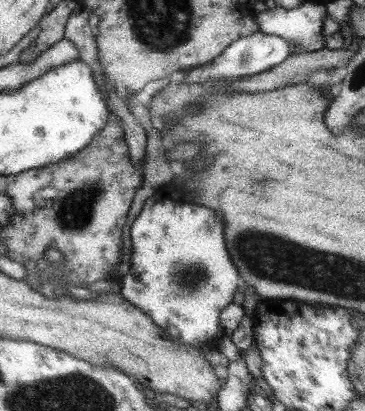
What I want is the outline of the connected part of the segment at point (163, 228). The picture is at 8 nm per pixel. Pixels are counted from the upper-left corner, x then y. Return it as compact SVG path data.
M155 194L144 200L142 209L129 230L132 248L129 271L115 280L120 295L144 312L162 331L171 334L183 344L202 348L205 342L223 335L218 316L221 309L232 302L235 290L241 286L241 280L225 250L223 226L219 216L203 206L173 202L167 198L157 200Z

